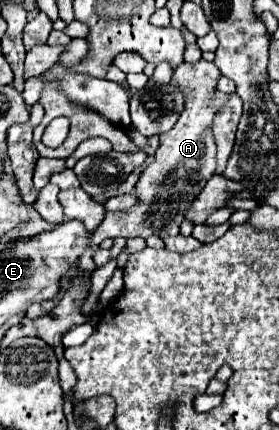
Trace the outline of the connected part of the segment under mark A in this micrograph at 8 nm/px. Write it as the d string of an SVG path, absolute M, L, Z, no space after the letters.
M204 59L202 69L198 69L192 63L182 63L174 75L172 75L172 85L178 87L180 93L184 93L186 103L184 111L180 113L180 119L176 125L160 135L160 147L154 155L154 163L144 169L140 181L134 187L134 193L138 195L138 205L124 213L106 213L104 221L100 227L96 227L92 235L92 253L86 253L84 259L78 261L78 273L84 277L90 277L96 269L92 257L98 245L106 237L172 237L178 235L178 229L184 221L184 209L196 199L196 193L204 187L208 177L214 175L216 169L216 145L214 137L210 131L212 125L212 107L208 105L208 97L212 97L216 89L216 81L220 71L216 69L214 63L208 63Z

